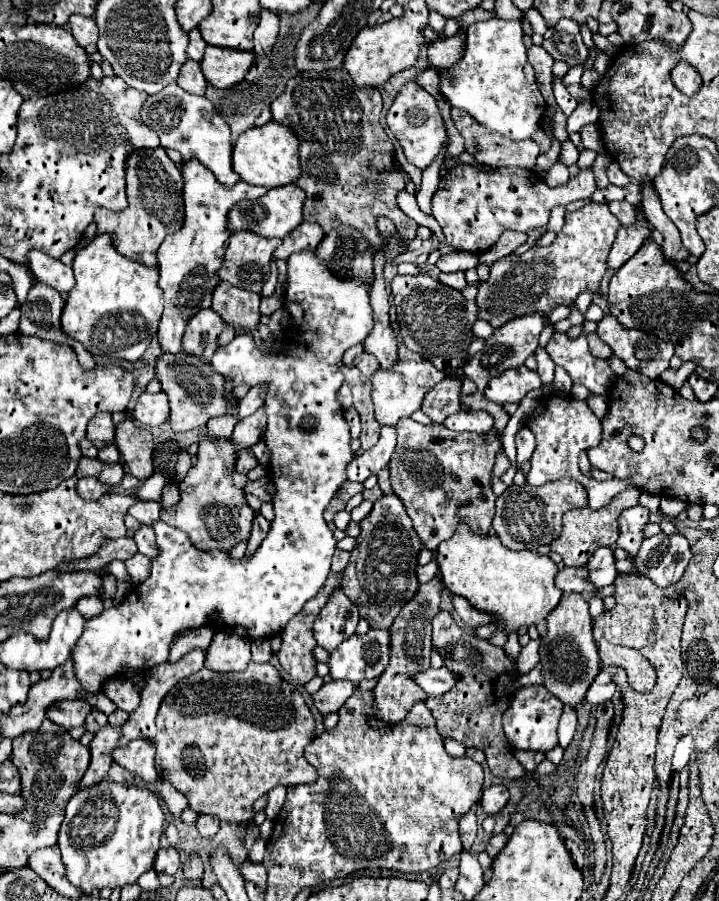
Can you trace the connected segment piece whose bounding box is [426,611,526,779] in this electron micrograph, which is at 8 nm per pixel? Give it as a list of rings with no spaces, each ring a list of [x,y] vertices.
[[[438,611],[432,621],[432,645],[444,657],[444,665],[458,673],[458,683],[450,689],[450,693],[442,697],[430,697],[426,701],[430,713],[436,719],[436,729],[444,739],[456,739],[464,747],[476,747],[486,753],[486,763],[490,773],[500,779],[518,779],[526,771],[514,759],[512,747],[502,729],[502,715],[512,703],[514,683],[522,675],[518,671],[516,659],[510,659],[502,647],[488,643],[486,639],[478,639],[476,635],[464,633],[448,611]]]

